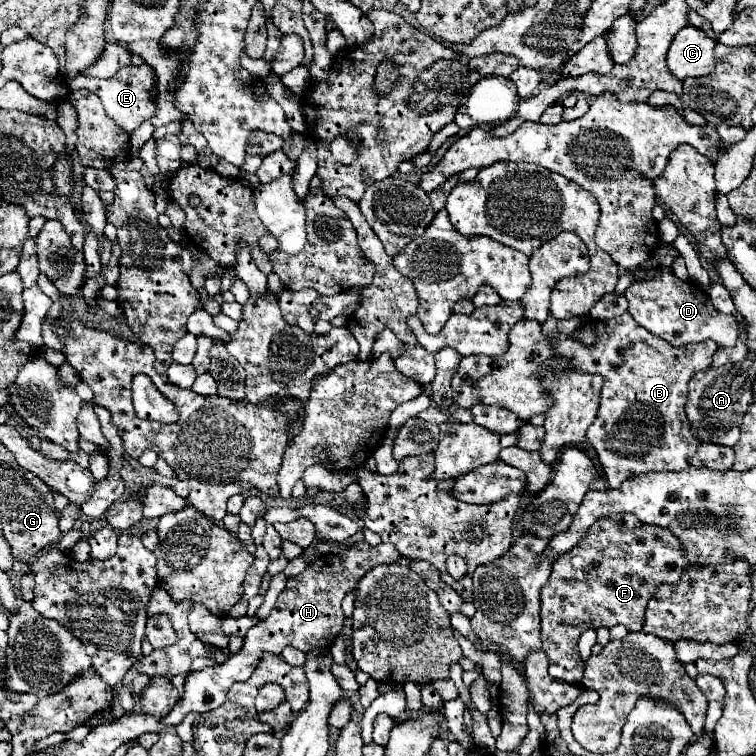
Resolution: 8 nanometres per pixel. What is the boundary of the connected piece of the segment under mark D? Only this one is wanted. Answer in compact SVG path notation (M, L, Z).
M661 267L661 271L649 281L631 283L623 295L629 301L631 317L641 327L645 327L653 335L665 339L673 347L683 347L687 343L705 341L705 339L713 339L717 345L723 345L723 347L733 347L739 337L741 325L733 315L723 315L723 313L715 311L715 307L707 299L707 293L703 291L703 287L699 287L693 281L685 283L685 281L677 279L673 275L673 271L667 267Z

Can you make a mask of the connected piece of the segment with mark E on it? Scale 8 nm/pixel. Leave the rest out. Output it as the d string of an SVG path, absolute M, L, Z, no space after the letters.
M127 65L123 69L119 69L111 79L89 79L83 75L77 75L69 81L69 91L77 91L77 89L87 89L91 93L95 93L103 105L107 115L119 123L125 131L135 131L145 119L149 119L151 115L155 115L155 99L151 95L151 87L155 85L155 73L149 65Z

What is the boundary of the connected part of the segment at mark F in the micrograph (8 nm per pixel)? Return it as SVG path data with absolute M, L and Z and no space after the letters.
M631 513L597 519L589 527L587 535L571 551L559 555L559 559L553 561L551 579L541 589L541 637L543 651L547 653L551 663L549 675L567 683L581 683L583 661L577 651L577 641L583 629L613 627L619 623L625 625L629 631L641 631L645 607L655 589L663 583L677 583L689 565L691 563L687 563L683 545L665 527L647 525Z

